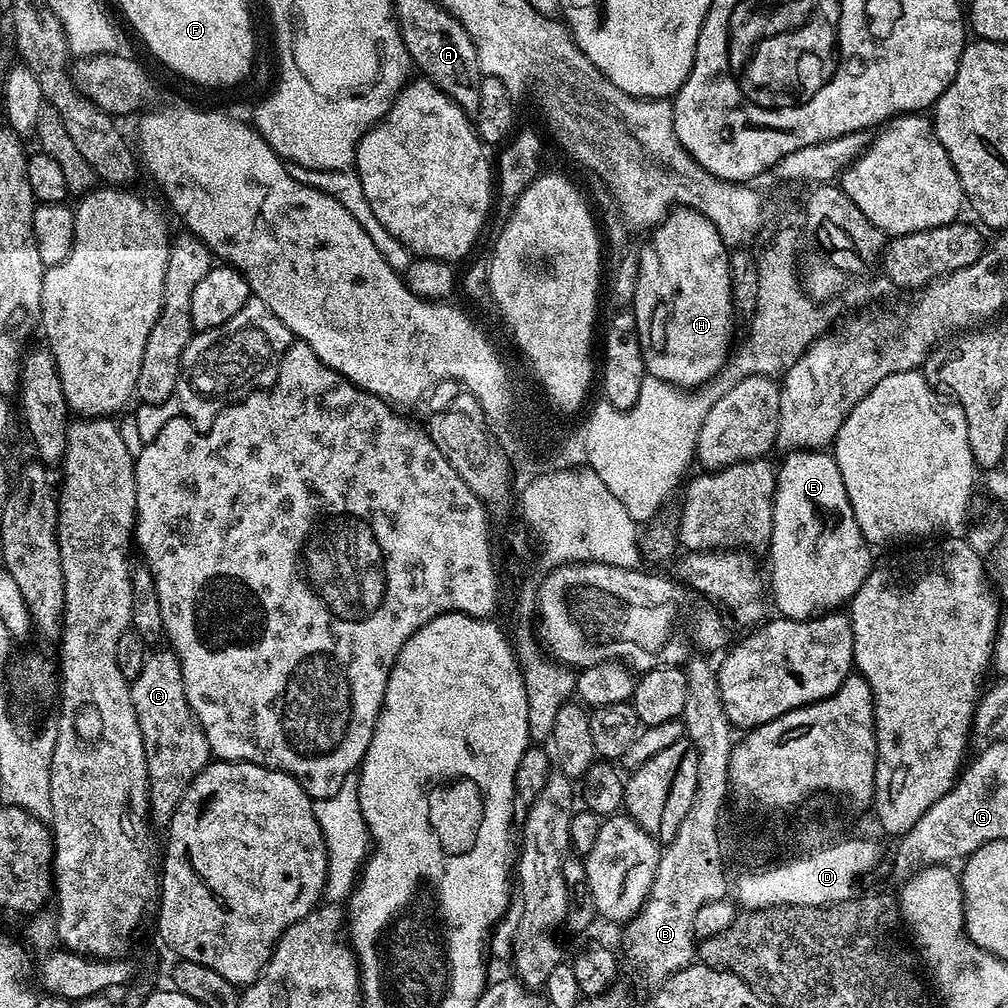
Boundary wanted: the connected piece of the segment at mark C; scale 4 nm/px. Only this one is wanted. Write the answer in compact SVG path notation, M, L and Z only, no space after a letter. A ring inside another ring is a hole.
M162 649L148 656L142 673L130 684L131 701L138 714L146 750L149 817L160 828L172 820L187 781L200 773L212 758L209 740L186 698L180 659L172 649Z

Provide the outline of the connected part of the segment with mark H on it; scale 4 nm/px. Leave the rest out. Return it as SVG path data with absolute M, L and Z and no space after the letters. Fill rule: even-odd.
M677 207L651 229L652 241L638 252L640 273L630 311L636 316L636 329L648 376L664 380L681 390L699 388L712 379L733 347L730 248L712 222L693 208Z

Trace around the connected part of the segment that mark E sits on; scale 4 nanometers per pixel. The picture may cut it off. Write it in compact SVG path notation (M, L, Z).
M797 450L789 452L783 457L784 465L779 465L776 473L776 495L774 496L774 530L772 531L772 584L770 580L770 596L776 599L776 608L781 617L786 620L810 620L813 616L827 614L841 606L847 605L852 597L862 586L862 582L868 576L874 563L873 549L867 540L864 539L862 530L854 518L854 510L850 506L850 498L846 494L846 486L842 482L842 474L836 465L835 455L824 450Z

